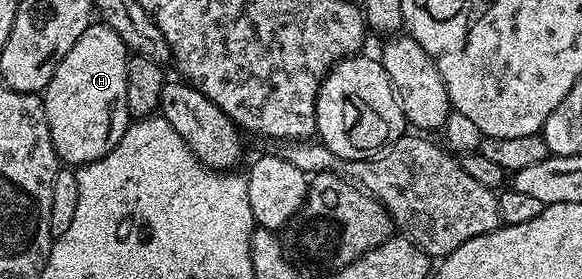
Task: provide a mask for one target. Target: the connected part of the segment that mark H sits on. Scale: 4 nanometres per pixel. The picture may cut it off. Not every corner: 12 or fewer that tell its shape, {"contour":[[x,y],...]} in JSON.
{"contour":[[90,23],[43,99],[58,161],[90,164],[129,129],[123,38]]}

